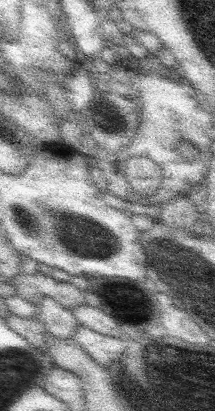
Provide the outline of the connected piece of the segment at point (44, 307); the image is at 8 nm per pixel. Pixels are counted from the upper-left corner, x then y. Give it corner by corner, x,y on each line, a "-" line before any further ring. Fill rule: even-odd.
42,298
38,304
40,322
46,326
48,334
58,340
72,340
78,330
78,320
68,308
62,308
54,298

